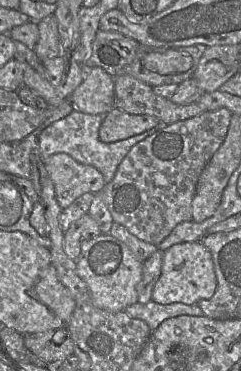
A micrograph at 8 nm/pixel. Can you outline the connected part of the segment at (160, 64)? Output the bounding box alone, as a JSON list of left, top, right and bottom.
[143,48,194,75]

